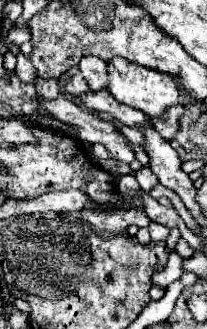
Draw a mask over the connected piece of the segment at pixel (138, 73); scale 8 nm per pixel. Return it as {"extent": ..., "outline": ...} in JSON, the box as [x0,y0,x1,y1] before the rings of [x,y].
{"extent":[106,56,180,118],"outline":[[[114,56],[108,60],[108,84],[106,84],[106,88],[120,104],[132,106],[150,118],[160,116],[164,112],[164,108],[178,104],[178,98],[180,98],[180,88],[176,86],[174,78],[170,78],[168,74],[162,74],[162,72],[138,66],[134,62],[128,62],[120,56]]]}

